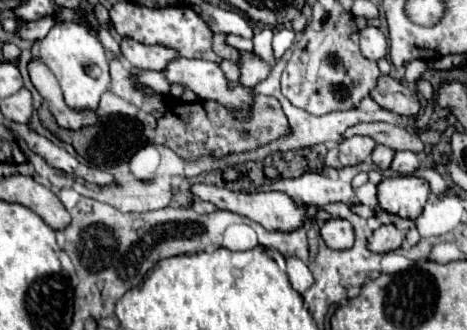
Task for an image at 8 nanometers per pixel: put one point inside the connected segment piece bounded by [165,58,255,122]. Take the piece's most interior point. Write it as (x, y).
(206, 79)

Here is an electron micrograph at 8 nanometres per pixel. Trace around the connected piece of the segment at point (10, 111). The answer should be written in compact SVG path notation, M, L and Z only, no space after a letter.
M21 88L9 98L1 100L1 112L5 120L13 122L29 122L33 106L31 106L31 92L27 88Z

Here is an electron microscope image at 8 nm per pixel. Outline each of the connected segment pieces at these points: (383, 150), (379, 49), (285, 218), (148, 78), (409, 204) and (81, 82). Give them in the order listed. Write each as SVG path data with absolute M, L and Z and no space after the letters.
M375 146L375 150L373 150L373 162L381 170L387 170L391 166L393 158L395 158L395 150L389 150L387 146Z
M367 26L359 32L359 38L361 38L361 54L369 60L381 60L387 56L389 52L389 44L387 44L387 38L385 34L375 28L375 26Z
M195 184L191 188L191 192L193 192L195 198L211 202L217 208L229 210L233 214L247 216L249 220L261 224L263 228L267 228L271 232L293 232L293 230L299 230L307 220L321 220L321 222L331 220L331 214L327 214L321 208L317 208L317 212L313 216L309 216L307 214L307 206L295 202L285 192L255 192L255 194L245 194L245 192L239 192L239 190L227 190L227 188L219 188L219 186L211 186L211 184Z
M132 67L130 74L137 77L139 81L153 88L161 95L166 95L170 91L171 85L161 72L141 70L139 68Z
M391 176L383 178L377 186L377 200L379 208L397 214L401 218L411 218L415 220L429 194L429 184L421 178L415 176Z
M59 22L41 40L41 62L55 74L69 108L97 110L99 98L109 90L109 62L101 42L79 22Z

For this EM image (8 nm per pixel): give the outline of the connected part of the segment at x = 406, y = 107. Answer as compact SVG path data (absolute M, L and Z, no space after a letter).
M381 76L377 90L373 90L371 98L385 110L395 112L399 116L417 116L421 110L419 98L413 90L403 86L391 76Z

